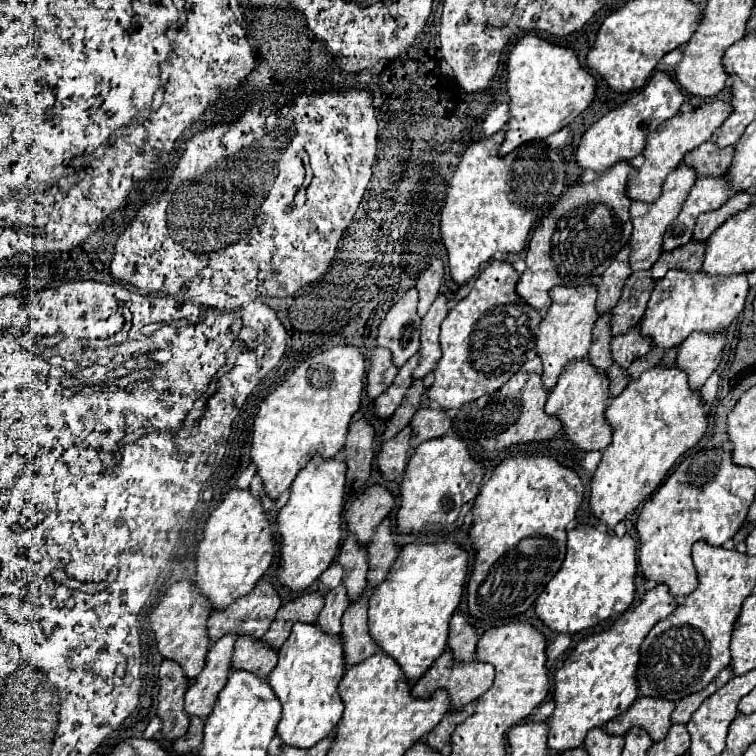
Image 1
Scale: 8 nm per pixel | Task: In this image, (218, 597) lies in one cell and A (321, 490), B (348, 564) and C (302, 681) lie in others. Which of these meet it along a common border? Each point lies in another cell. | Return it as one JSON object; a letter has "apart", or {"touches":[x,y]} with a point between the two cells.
{"A":{"touches":[276,540]},"B":"apart","C":"apart"}

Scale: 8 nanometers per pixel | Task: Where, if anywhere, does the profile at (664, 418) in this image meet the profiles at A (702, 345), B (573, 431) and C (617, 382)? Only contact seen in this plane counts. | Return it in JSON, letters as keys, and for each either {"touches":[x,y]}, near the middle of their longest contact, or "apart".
{"A":{"touches":[686,378]},"B":{"touches":[608,425]},"C":{"touches":[621,391]}}

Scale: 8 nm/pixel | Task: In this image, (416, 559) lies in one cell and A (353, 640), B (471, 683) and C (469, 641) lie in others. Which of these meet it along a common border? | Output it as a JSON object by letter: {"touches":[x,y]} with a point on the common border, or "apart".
{"A":{"touches":[367,622]},"B":{"touches":[430,666]},"C":{"touches":[448,630]}}

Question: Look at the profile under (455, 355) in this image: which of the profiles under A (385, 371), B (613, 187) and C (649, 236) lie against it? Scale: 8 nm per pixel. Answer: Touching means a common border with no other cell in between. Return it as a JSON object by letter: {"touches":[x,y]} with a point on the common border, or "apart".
{"A":"apart","B":{"touches":[522,298]},"C":"apart"}

